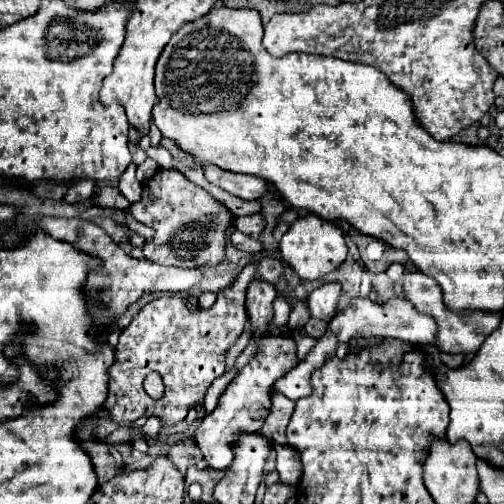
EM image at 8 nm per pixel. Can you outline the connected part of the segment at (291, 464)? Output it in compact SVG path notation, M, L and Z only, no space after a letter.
M276 446L276 470L284 484L296 488L302 478L302 462L298 452L290 446Z

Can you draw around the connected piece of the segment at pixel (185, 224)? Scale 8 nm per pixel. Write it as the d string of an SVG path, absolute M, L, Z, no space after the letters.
M160 168L156 176L144 184L142 200L130 206L130 214L138 222L156 230L154 240L146 240L144 246L144 256L150 262L198 268L204 264L216 264L224 258L226 232L232 226L230 210L176 170Z

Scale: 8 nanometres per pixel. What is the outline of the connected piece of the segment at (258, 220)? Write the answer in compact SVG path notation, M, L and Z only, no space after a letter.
M252 214L252 216L242 216L242 218L236 218L236 228L250 236L250 238L258 238L258 234L262 232L264 228L264 220L260 214Z

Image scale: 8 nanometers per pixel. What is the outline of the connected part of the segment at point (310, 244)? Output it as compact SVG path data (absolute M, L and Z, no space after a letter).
M306 214L306 216L298 218L294 224L290 224L288 232L282 236L280 254L282 254L282 260L300 278L316 280L316 278L322 278L328 272L332 272L336 266L340 266L344 262L344 258L348 256L348 246L344 242L342 230L336 224L326 222L326 220L322 220L320 216L314 216L314 214Z

